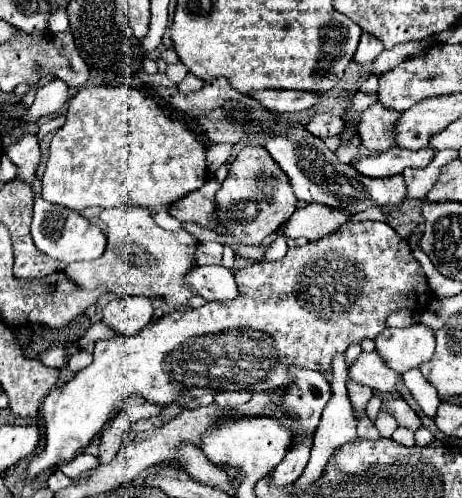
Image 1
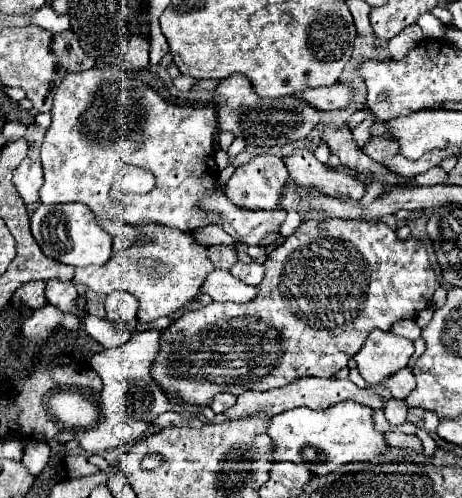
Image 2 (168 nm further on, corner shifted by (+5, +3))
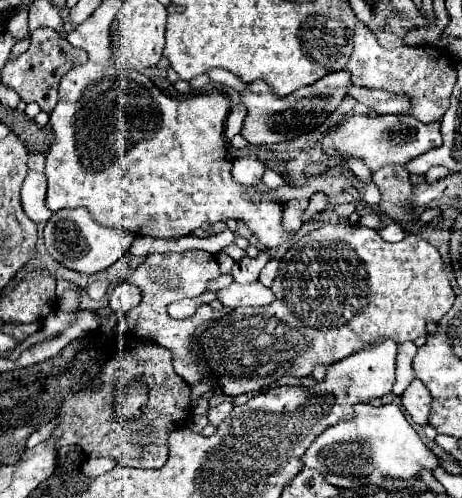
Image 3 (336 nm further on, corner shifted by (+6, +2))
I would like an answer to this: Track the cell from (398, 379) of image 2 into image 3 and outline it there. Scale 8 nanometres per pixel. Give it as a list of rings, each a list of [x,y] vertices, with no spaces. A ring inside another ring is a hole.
[[[413,379],[411,385],[403,393],[403,407],[411,415],[411,419],[417,425],[427,425],[429,423],[429,413],[431,413],[431,393],[429,389],[419,381]]]

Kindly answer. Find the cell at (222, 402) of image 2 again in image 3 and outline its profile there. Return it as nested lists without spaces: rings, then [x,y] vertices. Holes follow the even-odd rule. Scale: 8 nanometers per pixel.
[[[223,401],[221,405],[217,405],[217,407],[213,407],[213,409],[209,409],[209,413],[207,413],[207,419],[209,419],[209,425],[213,425],[213,427],[217,427],[227,415],[229,415],[229,411],[231,411],[231,407],[233,407],[233,403],[231,401]]]

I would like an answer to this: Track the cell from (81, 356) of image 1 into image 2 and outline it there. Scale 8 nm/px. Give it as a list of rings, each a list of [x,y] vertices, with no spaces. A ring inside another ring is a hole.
[[[148,330],[134,334],[126,344],[122,344],[122,348],[90,356],[88,362],[92,370],[104,382],[104,396],[100,396],[102,418],[94,428],[86,432],[64,430],[54,440],[64,444],[76,439],[88,454],[102,454],[104,450],[120,448],[128,442],[140,440],[156,416],[172,410],[166,394],[154,384],[154,380],[150,380],[150,362],[154,362],[154,352],[160,348],[161,332],[162,330]]]

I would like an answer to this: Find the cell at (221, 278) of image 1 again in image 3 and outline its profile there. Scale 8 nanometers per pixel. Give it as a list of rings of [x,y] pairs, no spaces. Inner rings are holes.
[[[259,281],[251,283],[251,285],[239,285],[239,283],[231,283],[227,289],[221,289],[217,299],[231,309],[243,307],[243,305],[269,305],[275,301],[275,295],[271,293],[271,289],[263,287]]]

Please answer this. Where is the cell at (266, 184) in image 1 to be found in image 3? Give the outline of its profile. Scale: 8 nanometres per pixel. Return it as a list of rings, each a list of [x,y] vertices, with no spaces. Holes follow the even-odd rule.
[[[239,157],[233,163],[233,177],[241,185],[255,185],[257,181],[261,181],[263,173],[265,165],[255,157]]]

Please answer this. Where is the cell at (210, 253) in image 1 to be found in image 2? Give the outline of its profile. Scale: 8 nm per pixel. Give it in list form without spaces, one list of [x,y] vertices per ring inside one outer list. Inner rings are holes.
[[[210,246],[208,248],[208,258],[216,268],[222,270],[230,270],[230,266],[236,262],[236,256],[232,254],[232,250],[228,246]]]

